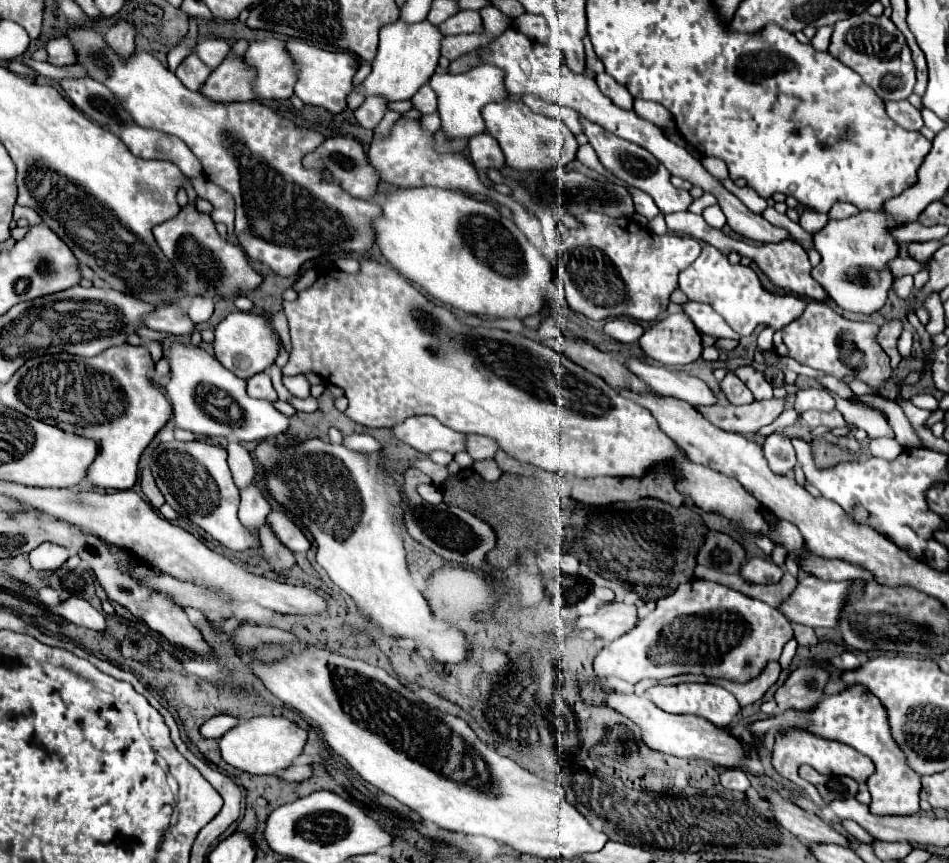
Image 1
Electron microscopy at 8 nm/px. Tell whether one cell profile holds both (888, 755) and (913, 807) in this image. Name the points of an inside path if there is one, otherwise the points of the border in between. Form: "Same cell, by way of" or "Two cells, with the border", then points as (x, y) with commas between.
Same cell, by way of (893, 771)

